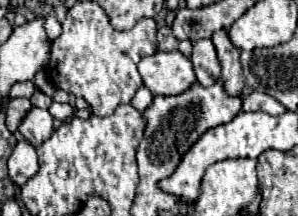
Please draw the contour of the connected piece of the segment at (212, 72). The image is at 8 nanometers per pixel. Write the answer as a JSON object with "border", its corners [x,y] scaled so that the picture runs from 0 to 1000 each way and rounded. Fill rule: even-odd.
{"border":[[[664,181],[644,208],[651,208],[651,236],[644,236],[638,273],[651,292],[658,366],[685,403],[698,403],[738,366],[738,292],[725,264],[725,227],[718,227],[705,181]]]}

